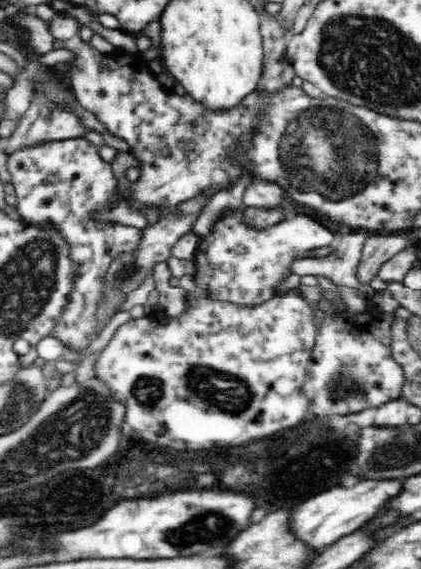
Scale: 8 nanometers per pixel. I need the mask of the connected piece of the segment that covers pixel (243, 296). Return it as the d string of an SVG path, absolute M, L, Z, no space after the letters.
M244 209L234 210L230 215L215 221L211 231L201 237L194 257L195 273L191 273L190 276L194 278L195 285L204 290L208 300L228 301L240 307L259 305L274 296L273 287L277 287L283 277L291 274L291 265L295 260L311 257L315 249L336 244L341 235L335 231L337 229L331 229L326 222L319 221L314 215L298 211L277 225L255 229L250 223L246 223Z

